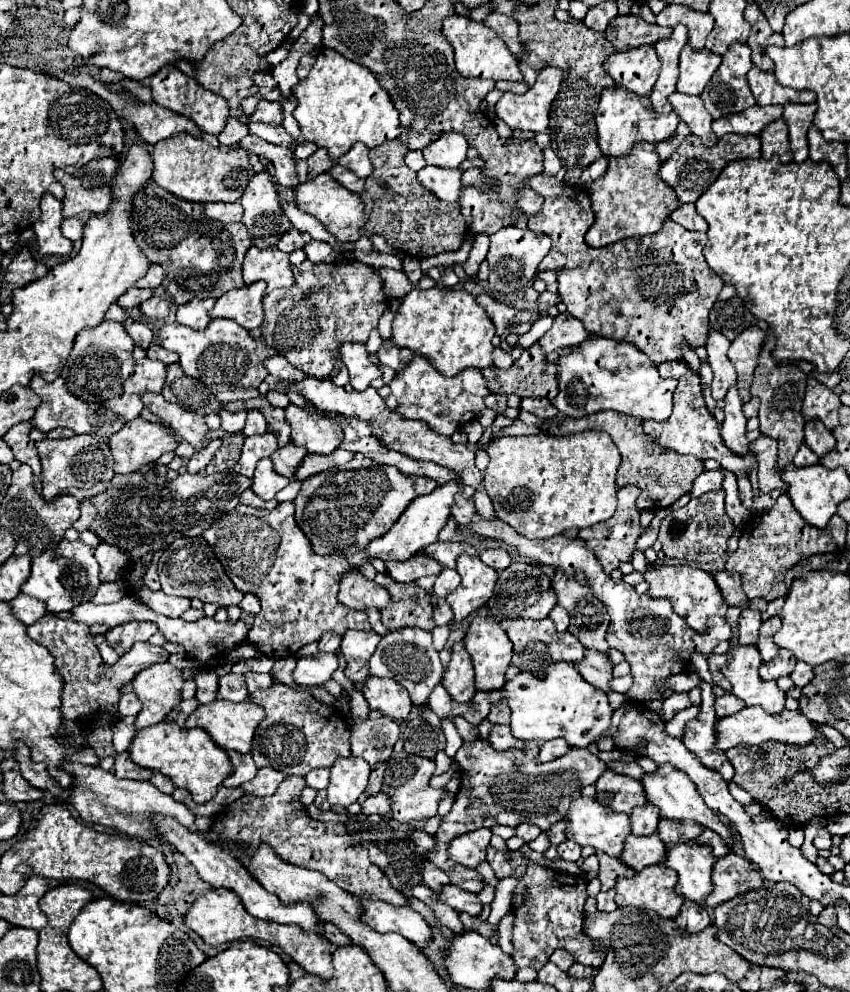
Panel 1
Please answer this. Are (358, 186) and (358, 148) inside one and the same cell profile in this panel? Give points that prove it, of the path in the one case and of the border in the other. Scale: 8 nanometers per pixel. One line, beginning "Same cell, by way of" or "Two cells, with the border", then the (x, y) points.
Two cells, with the border (337, 163), (341, 164), (342, 166), (346, 166), (346, 168), (349, 168), (354, 174), (356, 174), (356, 176), (359, 176), (361, 179), (365, 179)

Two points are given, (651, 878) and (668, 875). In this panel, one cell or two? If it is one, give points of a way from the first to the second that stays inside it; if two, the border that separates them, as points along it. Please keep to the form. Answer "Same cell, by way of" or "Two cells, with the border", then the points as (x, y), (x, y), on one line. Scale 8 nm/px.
Same cell, by way of (659, 878)

